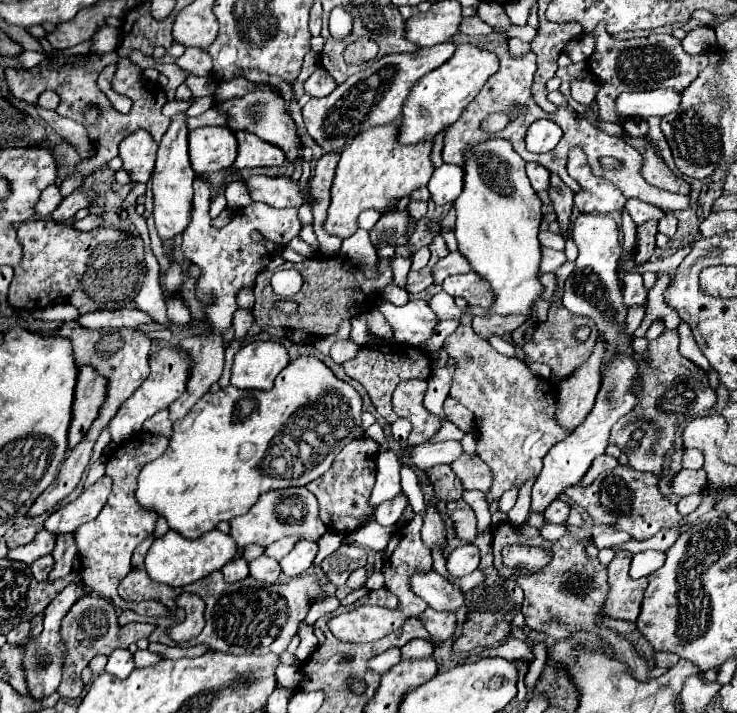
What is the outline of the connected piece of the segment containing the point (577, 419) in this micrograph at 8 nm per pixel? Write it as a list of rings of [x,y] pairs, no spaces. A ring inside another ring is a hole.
[[[597,342],[591,358],[581,366],[581,370],[575,370],[571,378],[559,384],[555,420],[565,430],[575,430],[591,412],[599,390],[601,364],[603,364],[603,342]]]

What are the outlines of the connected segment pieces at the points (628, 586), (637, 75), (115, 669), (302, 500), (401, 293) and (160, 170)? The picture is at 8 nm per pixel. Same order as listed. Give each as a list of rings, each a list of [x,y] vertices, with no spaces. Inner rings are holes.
[[[617,550],[615,558],[607,566],[611,592],[605,602],[605,614],[609,618],[623,618],[623,620],[635,622],[641,610],[641,600],[647,588],[647,578],[633,580],[629,576],[631,556],[633,554],[627,550]]]
[[[597,26],[595,32],[597,46],[593,56],[587,60],[589,70],[597,76],[601,90],[597,94],[599,104],[599,116],[607,122],[623,122],[615,114],[615,98],[621,92],[643,92],[643,90],[655,90],[655,88],[671,88],[675,92],[683,92],[697,76],[699,72],[717,62],[721,58],[721,52],[709,52],[691,56],[681,48],[681,40],[673,38],[671,34],[651,34],[647,38],[633,38],[633,40],[617,40],[609,36],[603,26]]]
[[[113,650],[109,654],[109,662],[107,662],[107,672],[111,672],[117,678],[127,678],[133,670],[133,654],[129,650]]]
[[[305,486],[265,492],[259,496],[255,506],[247,514],[235,516],[229,524],[231,524],[229,534],[233,536],[239,548],[247,544],[269,546],[285,536],[301,536],[303,540],[319,540],[327,532],[327,526],[323,526],[317,514],[317,498]]]
[[[392,279],[391,283],[380,293],[379,299],[389,301],[397,306],[402,306],[408,301],[409,295],[405,290],[400,289],[394,279]]]
[[[175,114],[171,118],[169,130],[165,132],[159,152],[157,152],[157,164],[155,164],[155,176],[153,176],[153,194],[155,194],[155,226],[159,236],[163,238],[163,248],[165,254],[171,258],[171,240],[173,236],[181,234],[187,228],[189,222],[189,206],[191,206],[191,194],[193,194],[193,178],[195,172],[189,162],[189,152],[187,152],[187,124],[185,124],[185,114]]]

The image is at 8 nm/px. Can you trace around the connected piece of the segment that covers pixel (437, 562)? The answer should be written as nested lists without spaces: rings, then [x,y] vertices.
[[[433,548],[431,550],[433,557],[433,568],[434,570],[441,574],[445,579],[449,580],[449,576],[446,569],[446,559],[444,558],[441,550],[439,548]]]

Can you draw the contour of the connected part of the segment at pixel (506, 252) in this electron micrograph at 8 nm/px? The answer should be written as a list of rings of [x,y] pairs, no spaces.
[[[489,138],[469,150],[465,154],[465,162],[463,194],[455,200],[457,250],[469,260],[473,270],[491,284],[493,302],[487,308],[475,304],[459,308],[447,292],[439,292],[429,300],[429,306],[435,310],[435,314],[439,314],[441,320],[461,320],[465,310],[471,310],[475,316],[501,314],[531,318],[545,290],[539,280],[539,226],[543,212],[541,200],[525,174],[525,160],[517,156],[517,152],[511,148],[511,142],[503,138]]]

